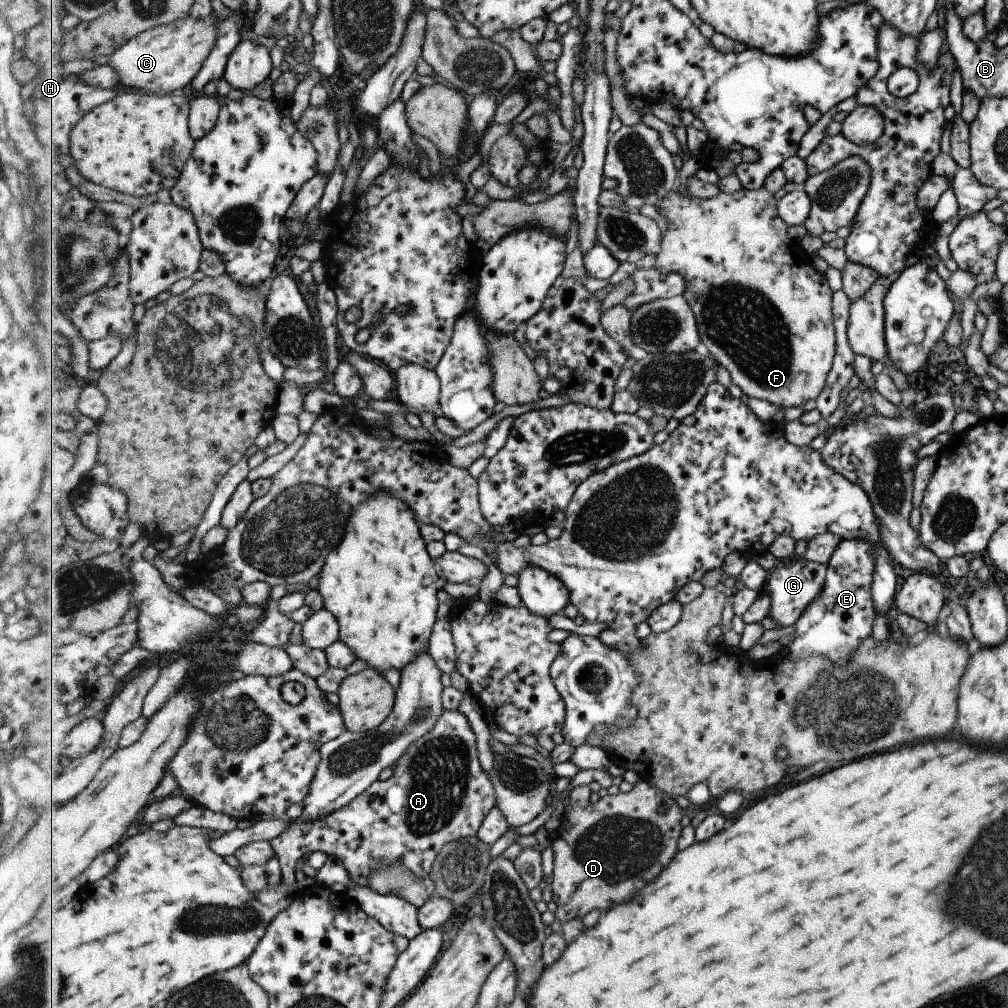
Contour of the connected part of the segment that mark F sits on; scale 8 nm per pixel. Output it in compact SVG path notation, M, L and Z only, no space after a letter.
M764 186L752 190L743 188L735 194L721 192L713 198L699 198L691 194L682 196L677 189L674 189L656 207L660 216L667 220L667 230L665 230L661 250L657 253L657 262L654 267L665 276L674 272L681 274L687 280L687 288L683 296L696 313L701 342L707 346L711 355L715 356L718 362L732 374L734 384L751 398L767 400L775 406L786 409L805 406L809 400L815 400L819 392L823 390L827 372L831 368L831 358L833 358L833 312L831 312L831 290L827 286L827 280L823 274L813 270L810 254L803 251L798 241L789 234L790 226L779 216L779 199L780 196L769 192Z

